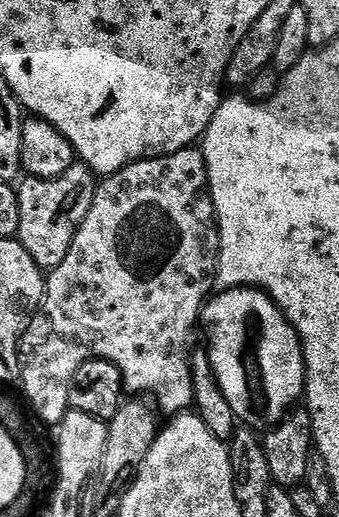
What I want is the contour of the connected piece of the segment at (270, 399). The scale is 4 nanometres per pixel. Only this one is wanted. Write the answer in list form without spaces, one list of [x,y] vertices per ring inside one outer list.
[[[237,286],[235,290],[223,289],[218,293],[203,306],[200,319],[201,329],[206,329],[210,341],[210,367],[239,423],[250,428],[273,428],[299,405],[306,389],[302,341],[266,291]]]

